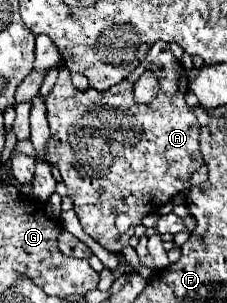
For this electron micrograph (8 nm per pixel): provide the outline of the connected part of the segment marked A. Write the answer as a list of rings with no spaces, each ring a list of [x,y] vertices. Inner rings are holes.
[[[157,41],[149,49],[147,57],[137,65],[133,75],[113,85],[111,89],[103,93],[95,93],[95,89],[81,93],[71,85],[71,73],[61,67],[59,79],[45,99],[51,129],[51,139],[47,145],[47,163],[55,163],[59,167],[63,183],[67,185],[67,195],[73,199],[73,211],[77,213],[83,231],[113,255],[119,255],[123,247],[129,245],[129,239],[133,237],[135,227],[141,225],[143,217],[157,213],[159,207],[189,189],[191,175],[203,165],[199,151],[199,123],[189,105],[185,103],[187,89],[189,83],[183,63],[173,57],[169,43]],[[147,67],[155,69],[161,81],[161,93],[149,105],[137,105],[131,97],[131,87],[133,81],[137,81],[137,77]],[[119,213],[127,213],[131,217],[131,227],[127,233],[119,233],[115,227],[115,217]]]

